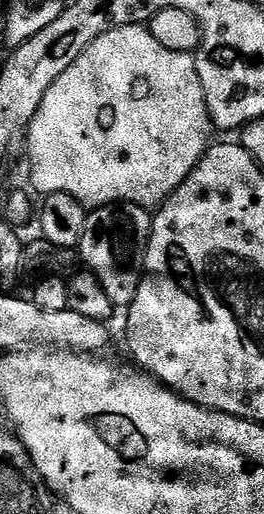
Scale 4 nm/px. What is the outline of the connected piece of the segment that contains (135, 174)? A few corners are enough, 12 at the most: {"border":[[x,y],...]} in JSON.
{"border":[[102,33],[28,127],[32,183],[156,209],[214,135],[195,58]]}

